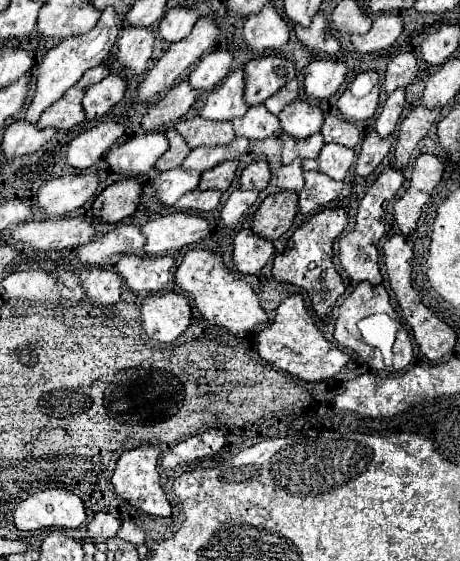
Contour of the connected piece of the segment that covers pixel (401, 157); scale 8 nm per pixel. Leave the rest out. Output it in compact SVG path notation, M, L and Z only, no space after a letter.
M418 106L400 122L396 150L394 150L398 170L404 170L408 166L414 146L426 136L426 132L430 130L438 114L440 114L440 108L428 110L426 106Z

